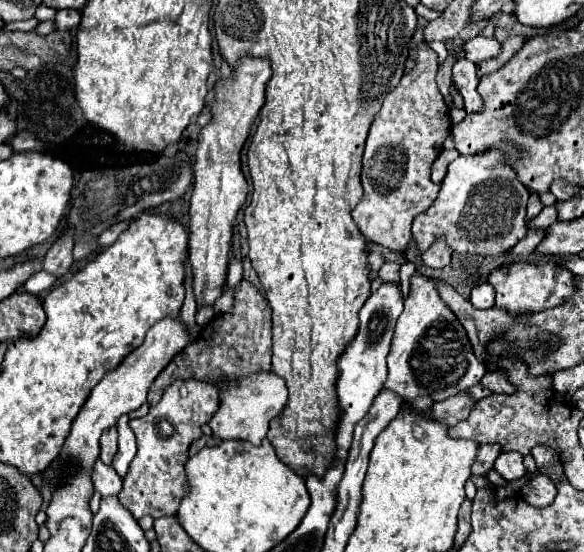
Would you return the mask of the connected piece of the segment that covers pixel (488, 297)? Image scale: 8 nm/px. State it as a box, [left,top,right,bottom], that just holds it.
[470,283,494,309]

